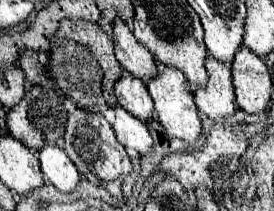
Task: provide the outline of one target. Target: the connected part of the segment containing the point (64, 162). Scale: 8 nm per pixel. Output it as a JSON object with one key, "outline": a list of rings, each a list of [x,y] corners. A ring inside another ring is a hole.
{"outline":[[[48,142],[46,146],[42,146],[38,160],[44,178],[50,180],[60,192],[72,192],[78,186],[80,174],[68,154],[58,144]]]}

